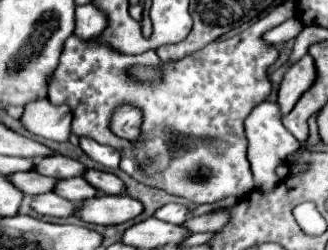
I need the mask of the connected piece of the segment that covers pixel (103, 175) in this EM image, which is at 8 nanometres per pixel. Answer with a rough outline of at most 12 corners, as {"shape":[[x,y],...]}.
{"shape":[[85,170],[83,178],[103,194],[121,194],[123,182],[101,170]]}

